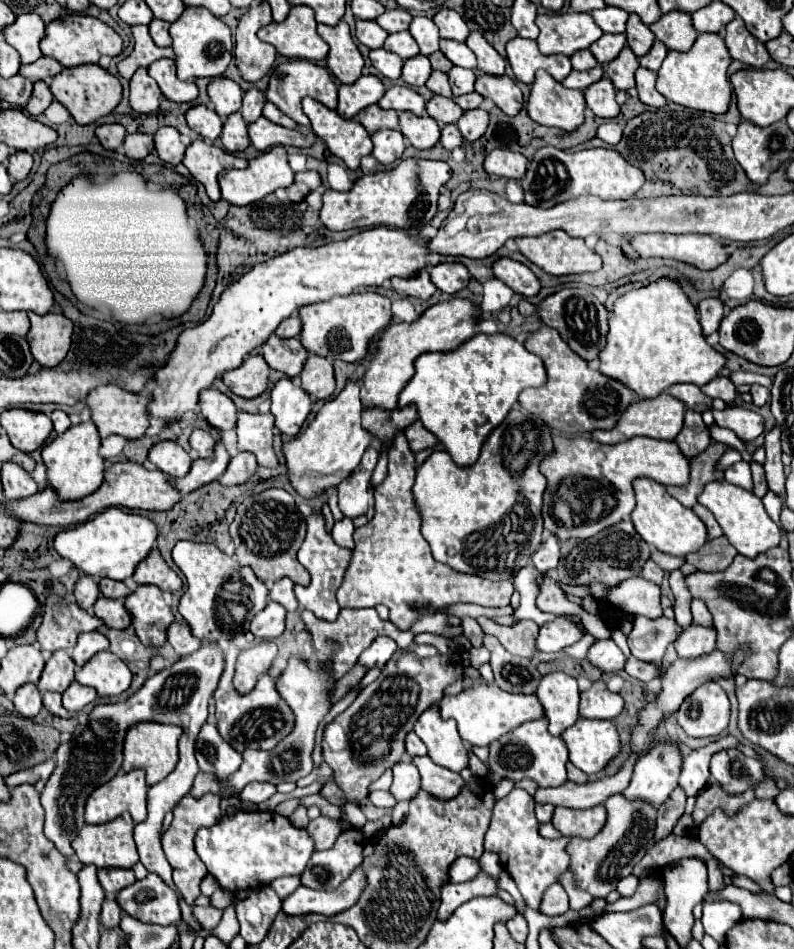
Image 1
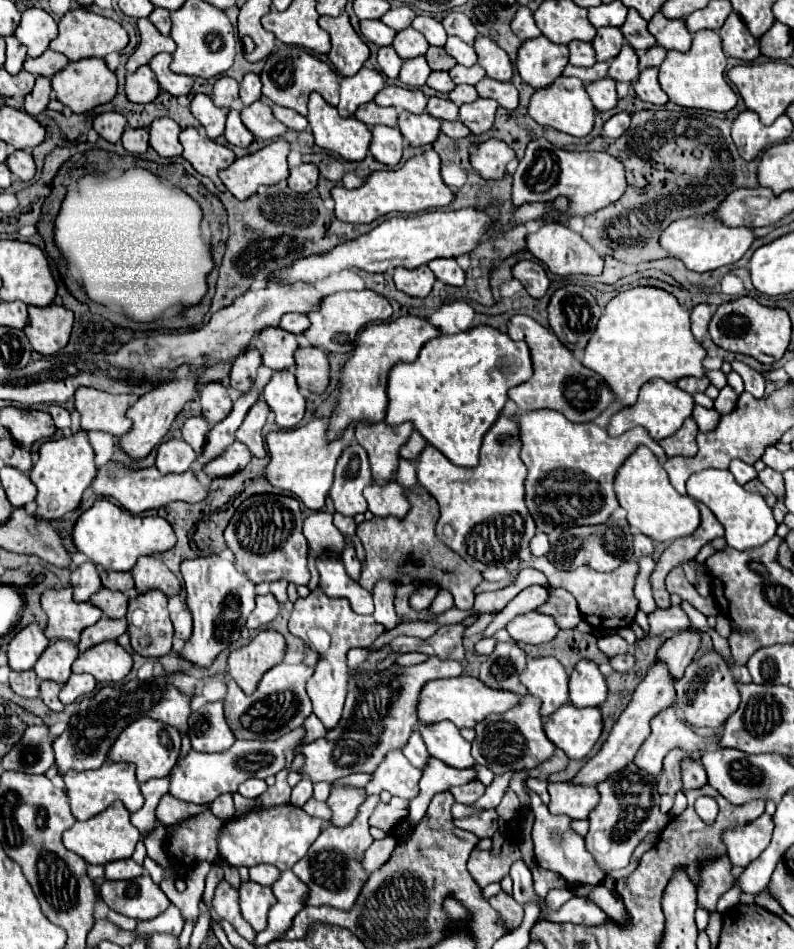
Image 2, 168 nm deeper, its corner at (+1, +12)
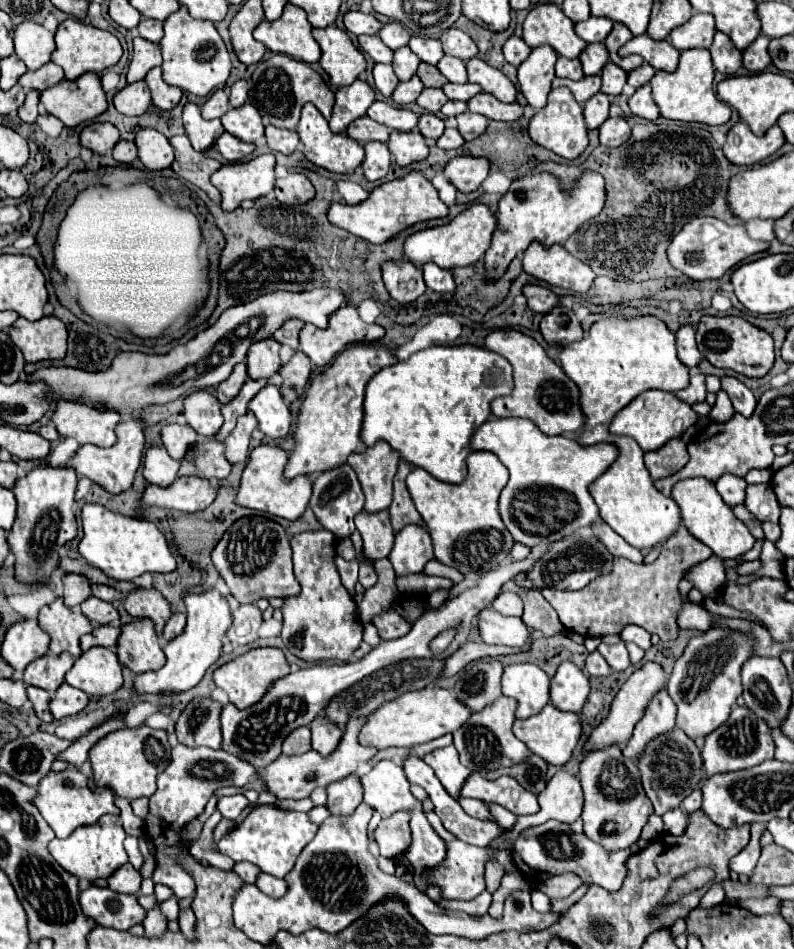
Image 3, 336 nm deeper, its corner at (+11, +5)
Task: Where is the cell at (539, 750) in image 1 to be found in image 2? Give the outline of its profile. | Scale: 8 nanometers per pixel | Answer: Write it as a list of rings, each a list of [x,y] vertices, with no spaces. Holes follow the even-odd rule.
[[[524,695],[512,709],[504,713],[490,713],[484,721],[480,721],[474,727],[476,739],[472,741],[472,757],[476,759],[476,763],[488,767],[490,771],[494,771],[494,775],[502,775],[506,771],[532,769],[534,765],[550,759],[556,747],[542,731],[542,717],[538,709],[538,697]]]

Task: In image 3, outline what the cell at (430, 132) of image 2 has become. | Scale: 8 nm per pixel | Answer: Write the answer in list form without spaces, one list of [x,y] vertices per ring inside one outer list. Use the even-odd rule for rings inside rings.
[[[392,130],[390,140],[388,140],[388,150],[394,154],[396,164],[400,164],[400,166],[420,162],[428,156],[426,140],[418,130],[412,130],[412,132]]]

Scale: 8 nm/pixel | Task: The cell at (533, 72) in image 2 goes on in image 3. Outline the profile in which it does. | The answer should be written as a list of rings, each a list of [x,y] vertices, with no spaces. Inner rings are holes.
[[[546,44],[546,46],[532,48],[528,60],[524,60],[518,66],[520,92],[524,94],[524,98],[534,110],[540,110],[546,106],[546,96],[554,80],[556,58],[558,54],[554,52],[554,48]]]

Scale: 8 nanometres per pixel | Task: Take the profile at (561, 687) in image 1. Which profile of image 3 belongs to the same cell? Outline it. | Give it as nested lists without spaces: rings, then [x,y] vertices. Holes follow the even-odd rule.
[[[510,664],[504,668],[502,694],[518,700],[516,718],[528,718],[550,702],[550,678],[536,664]]]

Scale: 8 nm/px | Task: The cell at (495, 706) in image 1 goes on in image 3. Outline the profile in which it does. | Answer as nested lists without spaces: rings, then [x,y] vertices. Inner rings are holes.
[[[428,686],[422,690],[406,692],[404,696],[398,696],[396,700],[380,706],[370,720],[360,730],[360,744],[374,746],[378,750],[388,746],[406,746],[414,748],[424,742],[436,740],[448,732],[456,732],[468,718],[472,716],[472,710],[466,704],[460,704],[456,696],[452,696],[452,690]]]

